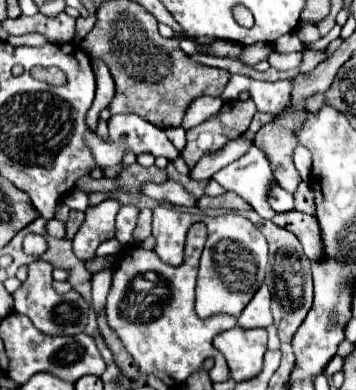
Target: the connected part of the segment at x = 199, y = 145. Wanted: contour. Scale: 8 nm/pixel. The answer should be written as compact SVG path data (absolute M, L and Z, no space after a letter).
M226 101L220 113L206 119L202 125L186 131L186 147L182 149L182 159L188 169L192 169L200 157L222 149L230 139L242 135L256 113L254 101Z

